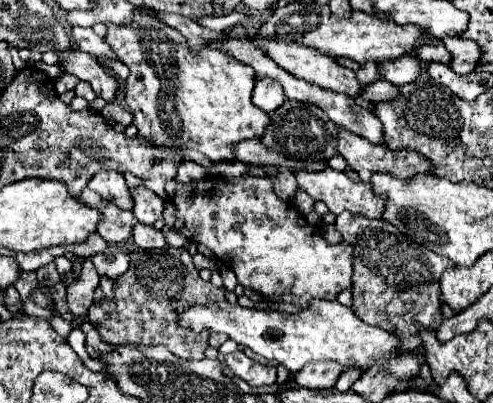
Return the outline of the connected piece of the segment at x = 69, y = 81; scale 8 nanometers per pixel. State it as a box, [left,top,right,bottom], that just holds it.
[54,75,80,95]

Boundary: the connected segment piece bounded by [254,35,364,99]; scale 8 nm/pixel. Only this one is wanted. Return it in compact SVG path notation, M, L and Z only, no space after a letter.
M254 37L254 45L258 49L262 49L268 57L272 57L272 61L276 65L280 65L284 71L292 73L294 77L298 79L304 79L304 81L310 81L310 83L316 83L320 87L326 87L326 89L332 89L336 93L344 93L344 95L350 95L352 99L358 99L360 97L360 91L364 89L364 85L354 77L354 73L338 63L329 56L322 55L315 49L298 45L298 43L280 43L280 41L272 41L268 37Z

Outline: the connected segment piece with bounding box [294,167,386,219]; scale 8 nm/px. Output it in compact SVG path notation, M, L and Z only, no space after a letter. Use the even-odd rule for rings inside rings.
M324 169L324 171L318 171L318 173L306 173L306 171L296 171L294 173L296 179L298 179L298 187L302 191L306 191L314 201L322 201L326 203L326 207L332 211L332 213L342 213L342 211L350 211L350 213L356 213L356 215L364 215L368 219L382 219L382 213L384 213L384 205L386 205L386 197L378 197L372 193L372 185L364 185L362 181L354 183L348 179L346 173L338 173L334 169Z

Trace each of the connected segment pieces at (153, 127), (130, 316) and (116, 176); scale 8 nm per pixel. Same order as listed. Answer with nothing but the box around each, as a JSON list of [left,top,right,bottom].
[[106,13,270,163],[90,247,224,359],[88,171,134,211]]

